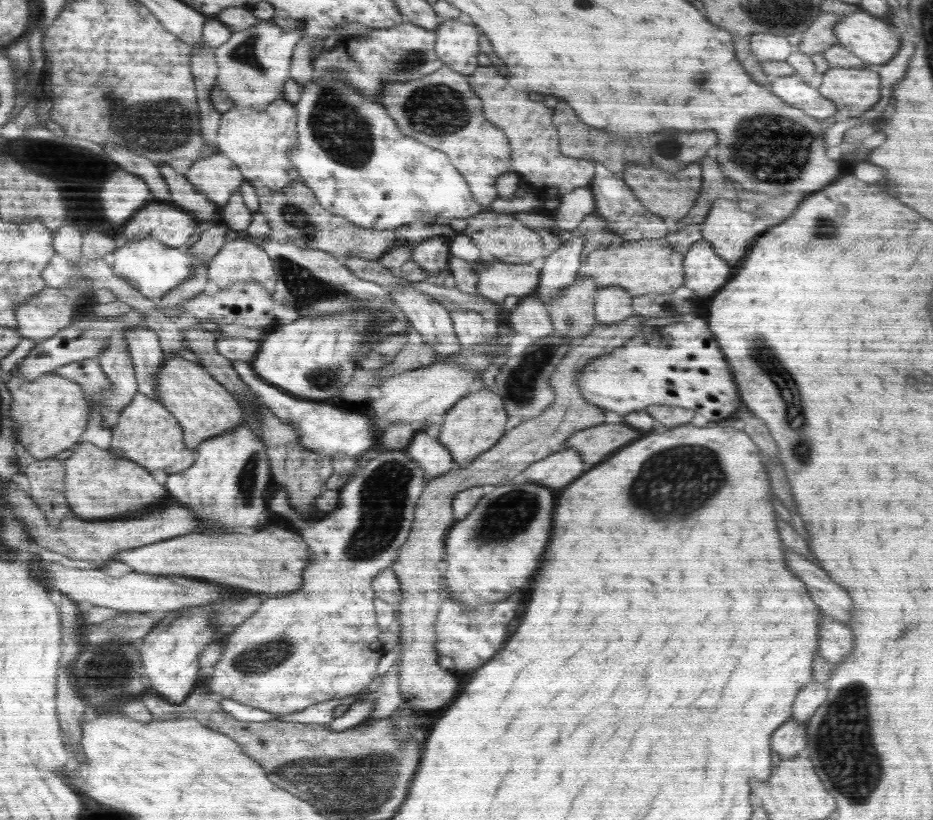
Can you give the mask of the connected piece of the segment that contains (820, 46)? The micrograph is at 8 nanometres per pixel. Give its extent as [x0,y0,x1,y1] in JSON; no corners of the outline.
[794,13,842,57]

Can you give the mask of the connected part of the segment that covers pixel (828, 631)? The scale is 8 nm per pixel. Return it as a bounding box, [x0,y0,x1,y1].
[818,618,854,664]

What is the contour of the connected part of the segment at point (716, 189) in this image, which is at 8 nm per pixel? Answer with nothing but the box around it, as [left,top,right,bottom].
[673,154,738,230]

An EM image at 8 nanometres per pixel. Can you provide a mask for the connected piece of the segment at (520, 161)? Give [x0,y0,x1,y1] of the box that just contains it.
[468,65,595,197]

